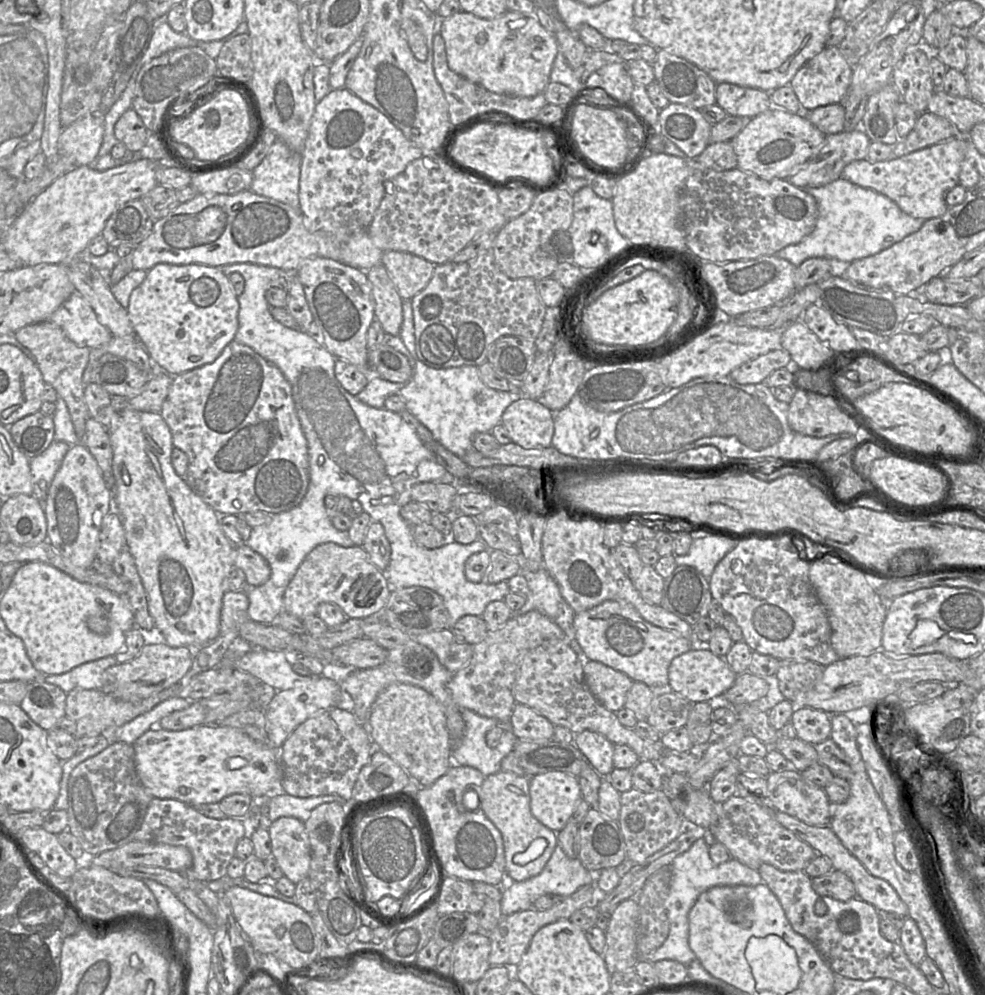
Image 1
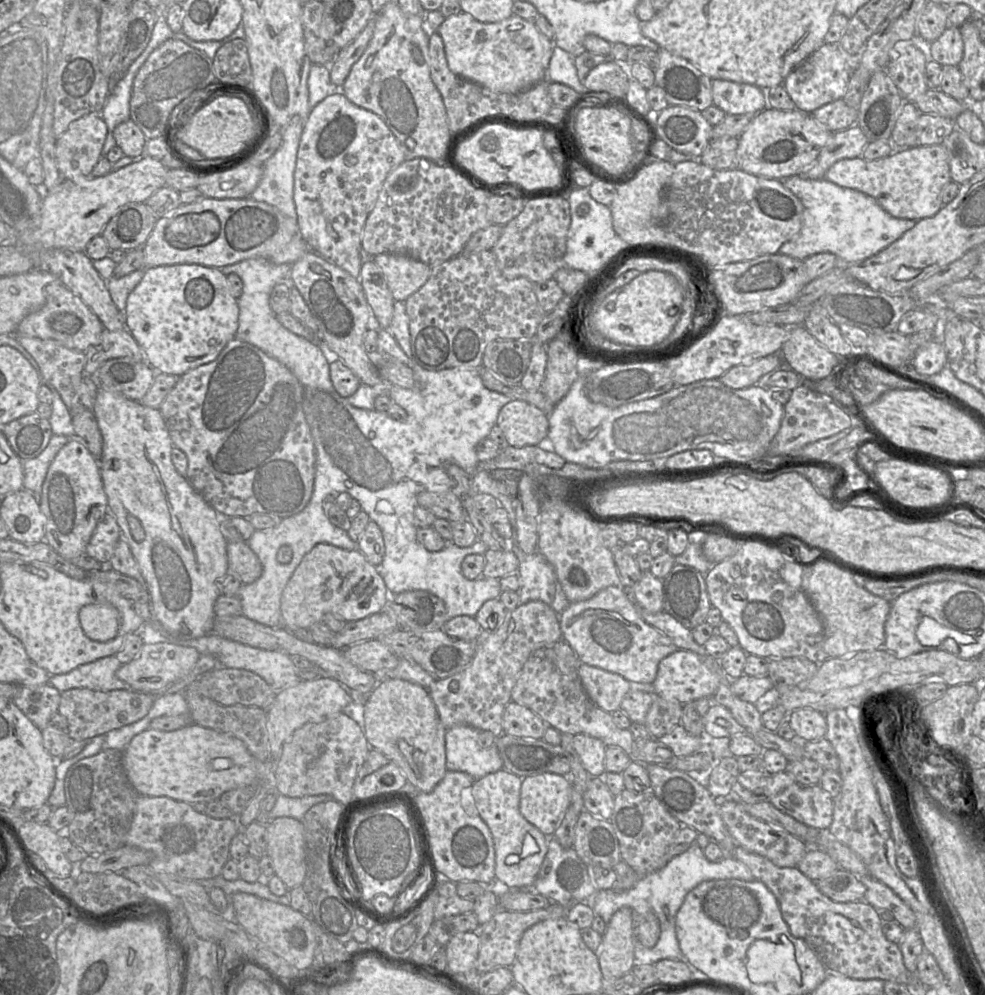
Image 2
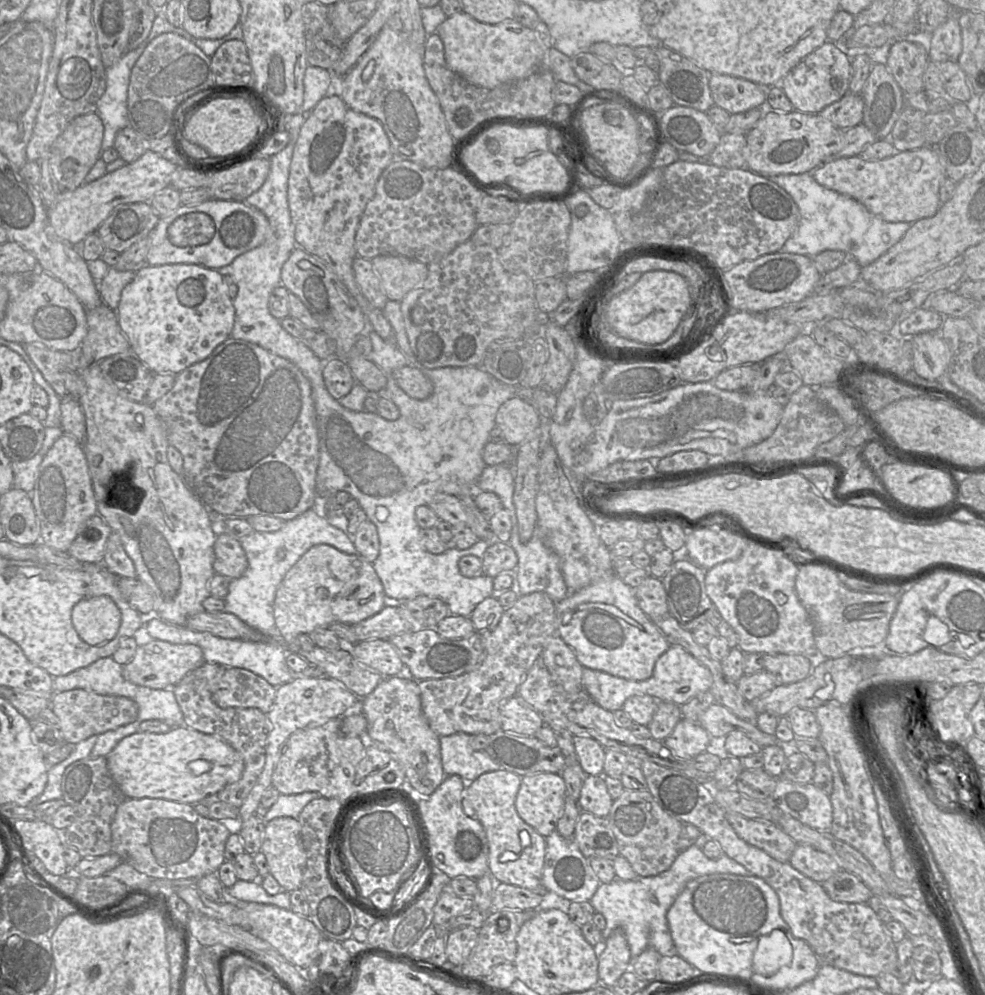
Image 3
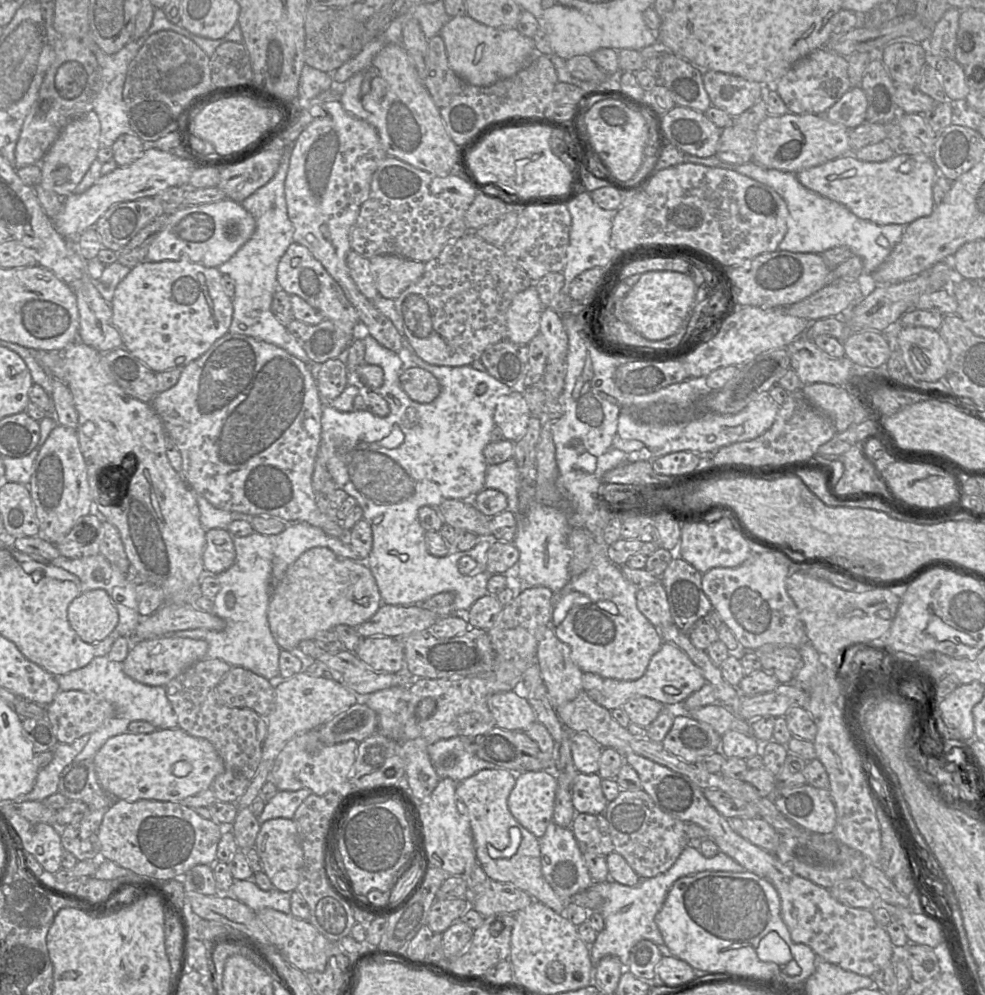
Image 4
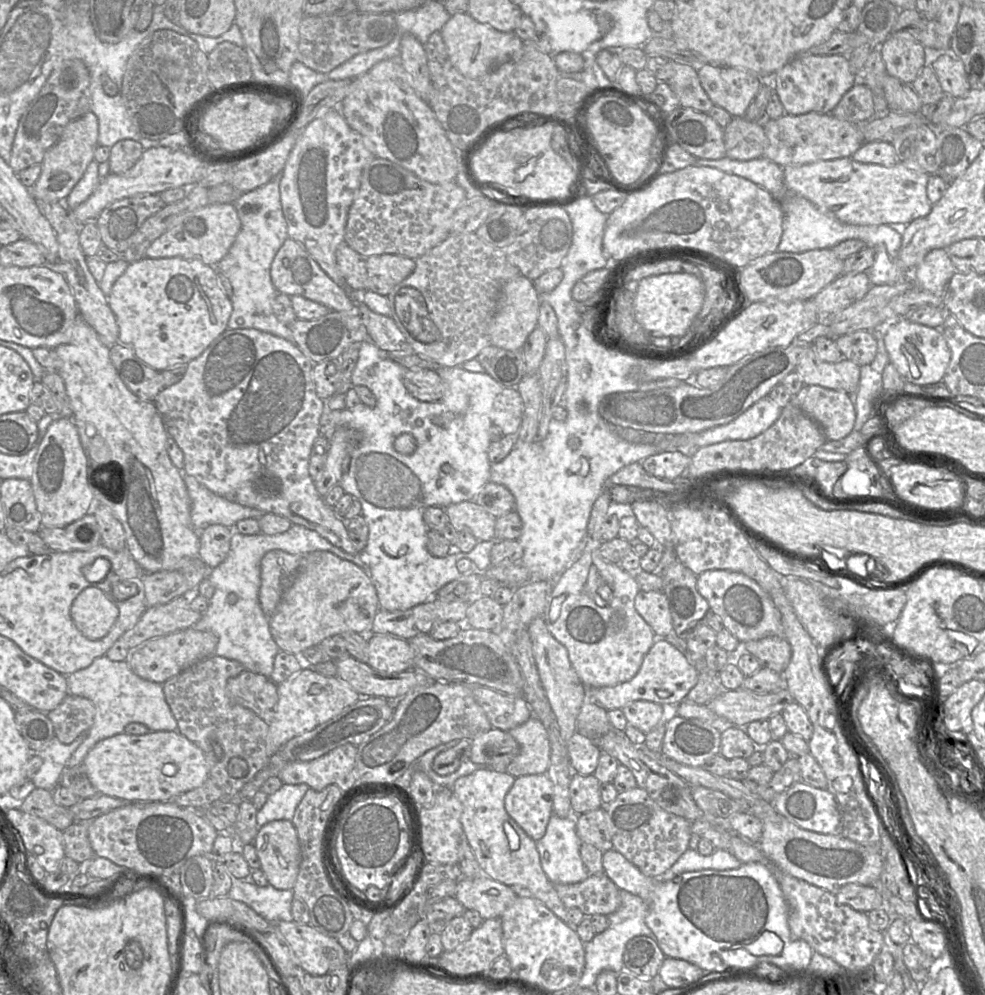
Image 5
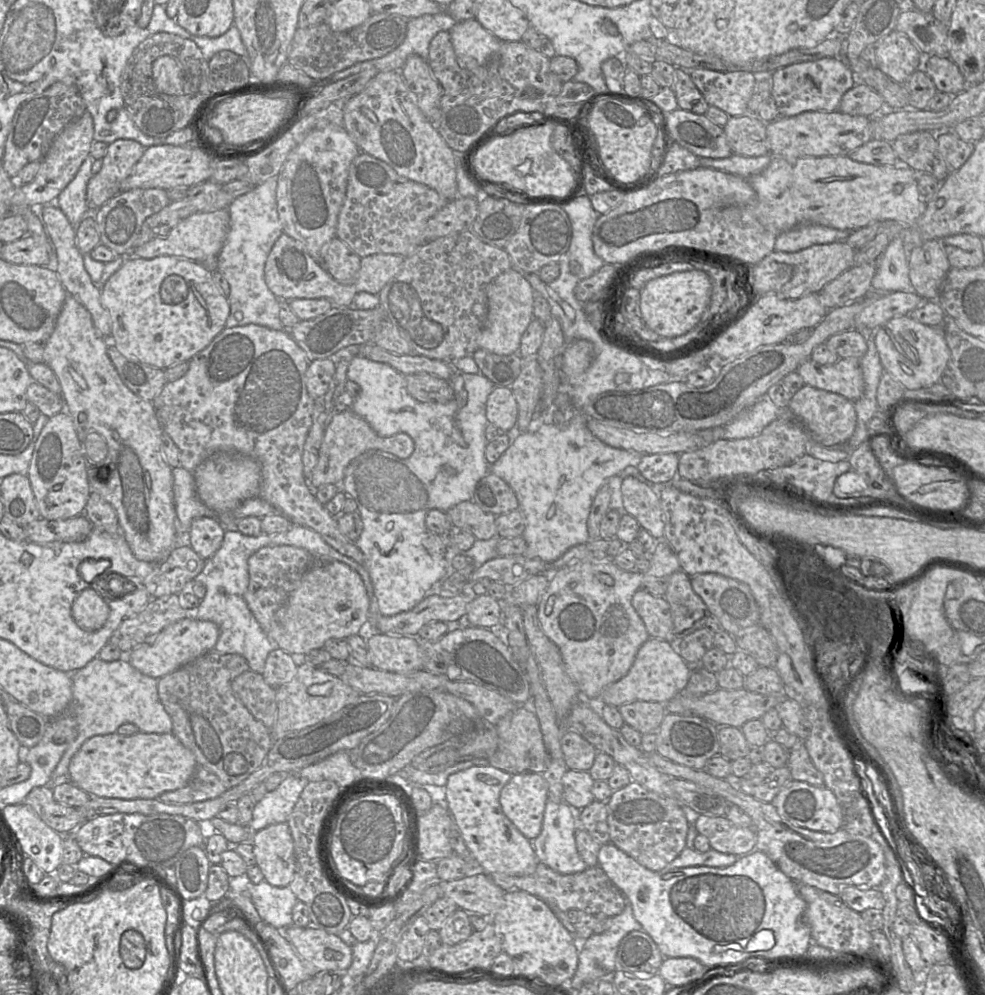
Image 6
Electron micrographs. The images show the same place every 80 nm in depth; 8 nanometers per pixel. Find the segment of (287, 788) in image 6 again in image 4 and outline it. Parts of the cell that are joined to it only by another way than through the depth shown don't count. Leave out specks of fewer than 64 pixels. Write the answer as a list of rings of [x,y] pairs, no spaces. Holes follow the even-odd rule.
[[[308,788],[297,791],[278,791],[266,803],[263,812],[258,817],[259,823],[263,824],[274,818],[292,819],[298,806],[311,794],[312,791]]]

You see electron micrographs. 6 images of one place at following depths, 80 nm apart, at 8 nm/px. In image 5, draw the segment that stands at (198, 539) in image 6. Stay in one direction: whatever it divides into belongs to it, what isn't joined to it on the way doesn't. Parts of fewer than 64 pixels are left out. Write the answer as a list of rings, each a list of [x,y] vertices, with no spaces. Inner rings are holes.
[[[219,524],[209,525],[199,532],[198,557],[213,569],[221,564],[230,550],[233,529]]]

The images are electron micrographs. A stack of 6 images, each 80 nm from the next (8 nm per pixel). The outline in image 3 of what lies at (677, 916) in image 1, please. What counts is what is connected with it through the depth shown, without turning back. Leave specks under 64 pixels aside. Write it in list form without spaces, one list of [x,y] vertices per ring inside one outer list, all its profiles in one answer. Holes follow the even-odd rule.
[[[692,845],[678,854],[668,870],[656,876],[636,877],[628,881],[615,879],[610,883],[601,883],[589,903],[606,920],[606,927],[602,931],[603,939],[608,938],[615,929],[621,928],[626,935],[632,961],[648,947],[653,947],[661,956],[675,955],[666,919],[667,911],[689,881],[710,874],[750,875],[744,866],[726,855],[709,859],[701,849]]]

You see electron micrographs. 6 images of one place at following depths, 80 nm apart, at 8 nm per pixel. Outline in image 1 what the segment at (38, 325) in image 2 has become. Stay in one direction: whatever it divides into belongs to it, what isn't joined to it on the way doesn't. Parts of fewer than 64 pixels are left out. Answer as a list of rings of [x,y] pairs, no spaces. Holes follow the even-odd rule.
[[[73,293],[49,318],[66,336],[80,347],[97,348],[112,339],[91,306],[79,294]]]

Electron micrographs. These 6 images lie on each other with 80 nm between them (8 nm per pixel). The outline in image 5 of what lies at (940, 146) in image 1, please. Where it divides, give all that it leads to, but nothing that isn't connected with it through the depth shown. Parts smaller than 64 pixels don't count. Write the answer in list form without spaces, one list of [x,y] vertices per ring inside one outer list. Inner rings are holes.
[[[852,157],[821,160],[802,165],[783,167],[784,185],[791,195],[808,199],[819,210],[842,223],[872,226],[909,224],[929,214],[932,208],[927,197],[929,174],[911,169],[902,162],[893,167],[859,163]]]

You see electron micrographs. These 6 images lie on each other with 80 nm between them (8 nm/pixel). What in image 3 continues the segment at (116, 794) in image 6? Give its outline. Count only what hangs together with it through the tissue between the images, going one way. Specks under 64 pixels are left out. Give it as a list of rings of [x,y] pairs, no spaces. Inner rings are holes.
[[[184,724],[166,733],[136,732],[129,735],[106,758],[109,773],[126,798],[160,798],[190,805],[204,804],[208,808],[218,800],[218,792],[237,782],[244,770],[242,757],[225,740]],[[196,760],[208,761],[210,769],[193,775],[189,766]]]

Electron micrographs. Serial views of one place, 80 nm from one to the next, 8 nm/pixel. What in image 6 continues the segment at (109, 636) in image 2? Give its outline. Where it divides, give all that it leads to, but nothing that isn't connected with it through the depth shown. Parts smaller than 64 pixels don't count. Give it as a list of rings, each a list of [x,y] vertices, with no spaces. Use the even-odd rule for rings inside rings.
[[[92,588],[84,589],[72,605],[74,621],[81,629],[88,632],[100,629],[106,623],[109,613],[108,604]]]

